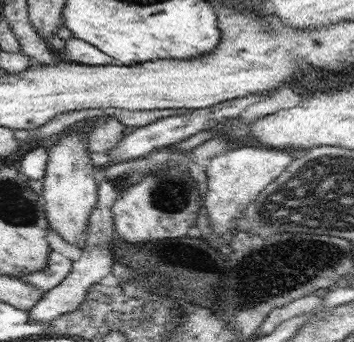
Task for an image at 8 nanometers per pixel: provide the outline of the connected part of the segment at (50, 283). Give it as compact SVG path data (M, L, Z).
M51 250L48 255L48 265L42 271L22 275L22 278L46 293L50 289L54 289L70 273L72 265L73 261L70 257L65 257L62 253Z

